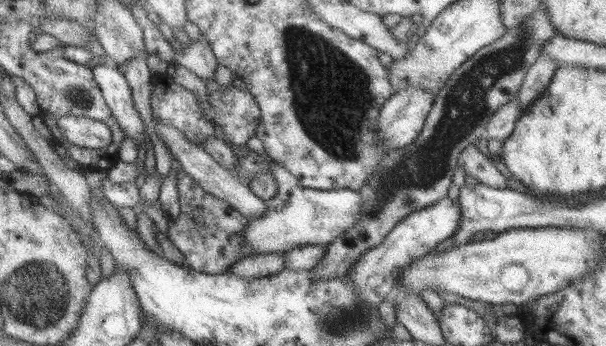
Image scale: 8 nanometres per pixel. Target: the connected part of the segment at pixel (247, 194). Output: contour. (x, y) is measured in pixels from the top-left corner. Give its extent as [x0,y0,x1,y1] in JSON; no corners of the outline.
[155,122,267,221]

